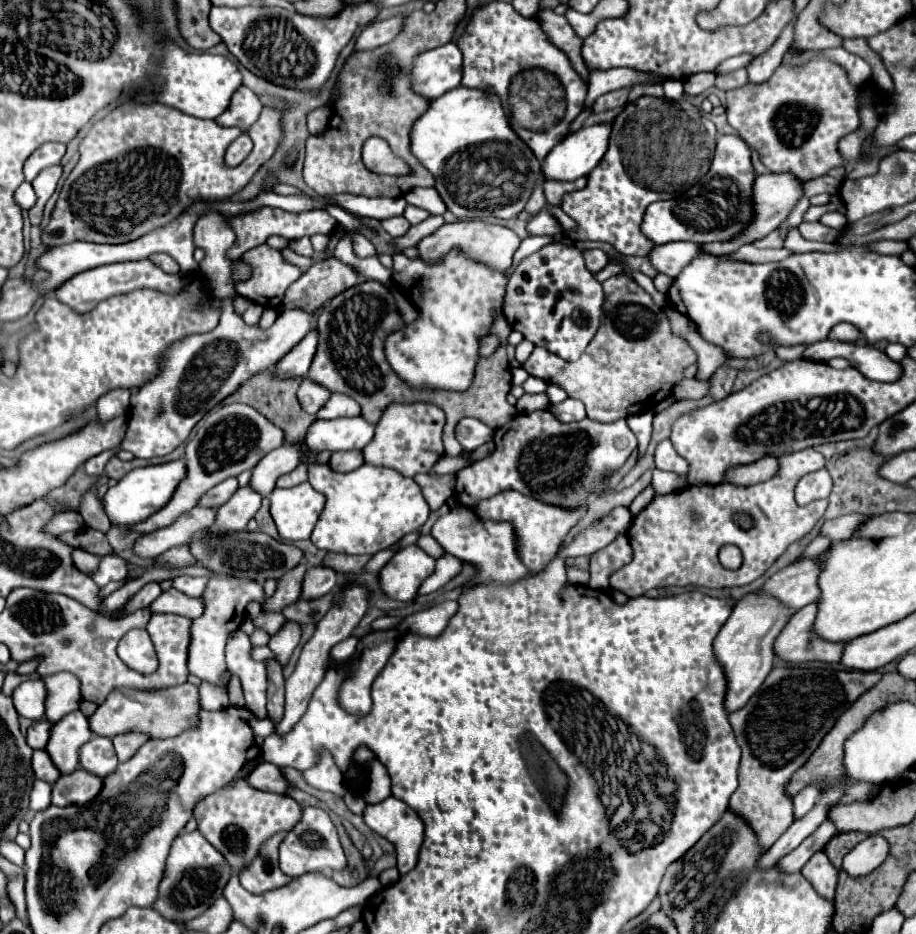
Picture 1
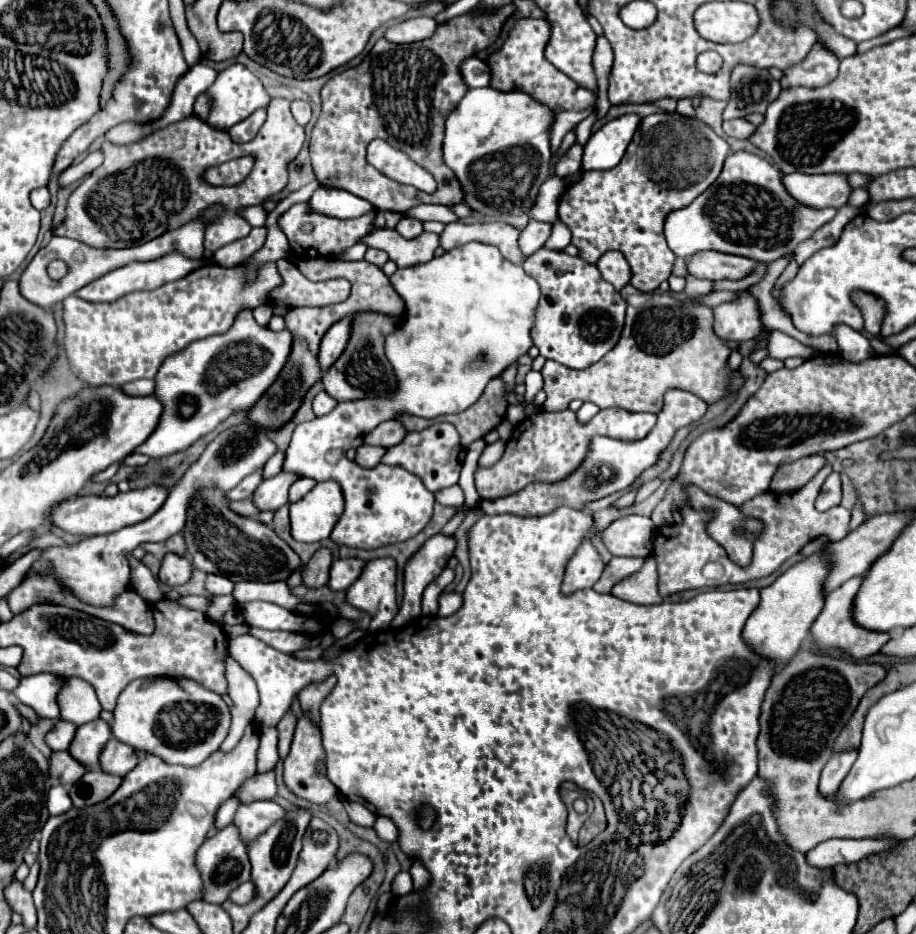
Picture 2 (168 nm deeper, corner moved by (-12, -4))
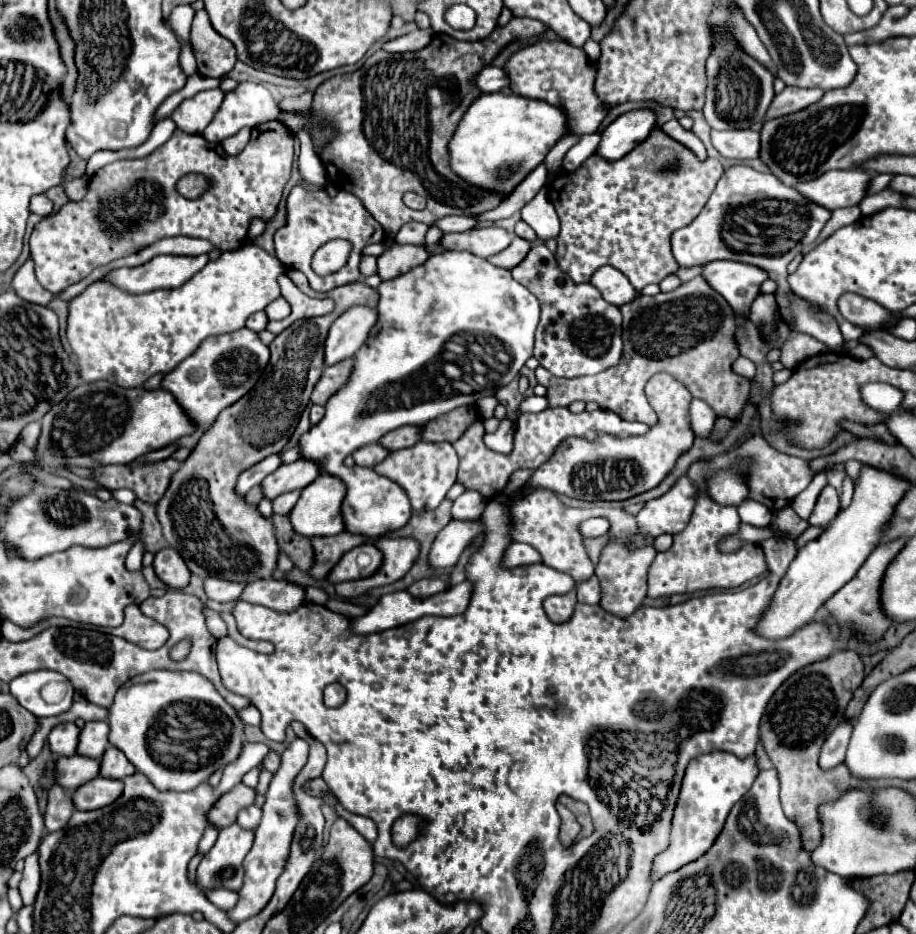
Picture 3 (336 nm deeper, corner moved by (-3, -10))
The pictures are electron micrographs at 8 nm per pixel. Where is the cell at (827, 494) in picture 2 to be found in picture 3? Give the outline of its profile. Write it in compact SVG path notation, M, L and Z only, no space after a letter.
M827 485L823 489L823 493L819 495L819 499L817 499L817 505L815 505L815 509L813 509L811 517L809 517L809 525L827 527L839 511L841 511L839 495L831 485Z

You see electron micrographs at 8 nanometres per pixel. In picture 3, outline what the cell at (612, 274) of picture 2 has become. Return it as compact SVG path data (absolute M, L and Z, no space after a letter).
M615 267L597 269L591 277L591 285L599 289L599 293L603 295L605 301L609 301L617 307L633 301L637 295L637 291L629 283L629 279L621 271L617 271Z

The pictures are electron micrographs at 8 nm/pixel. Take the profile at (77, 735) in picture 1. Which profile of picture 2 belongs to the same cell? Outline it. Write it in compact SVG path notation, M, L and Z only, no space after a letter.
M94 719L76 729L76 739L72 739L68 753L86 769L94 769L98 767L98 755L110 737L110 725L102 719Z

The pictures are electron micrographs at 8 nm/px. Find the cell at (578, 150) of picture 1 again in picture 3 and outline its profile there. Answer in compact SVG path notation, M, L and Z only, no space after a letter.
M633 109L619 115L603 133L597 153L607 159L615 161L625 157L635 145L645 141L651 129L657 127L657 115L651 109Z

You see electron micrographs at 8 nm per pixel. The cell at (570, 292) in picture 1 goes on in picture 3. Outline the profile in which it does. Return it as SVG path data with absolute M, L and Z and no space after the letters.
M535 243L523 263L511 273L513 279L525 285L541 303L541 323L533 349L533 357L541 367L555 377L579 377L601 373L619 361L623 349L619 307L607 303L591 283L579 285L565 279L553 253L543 243Z

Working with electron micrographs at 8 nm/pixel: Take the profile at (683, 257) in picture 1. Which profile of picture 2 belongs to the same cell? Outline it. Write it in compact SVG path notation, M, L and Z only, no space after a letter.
M698 251L686 259L688 273L698 279L742 279L754 269L756 261L740 255L724 255L720 251Z

